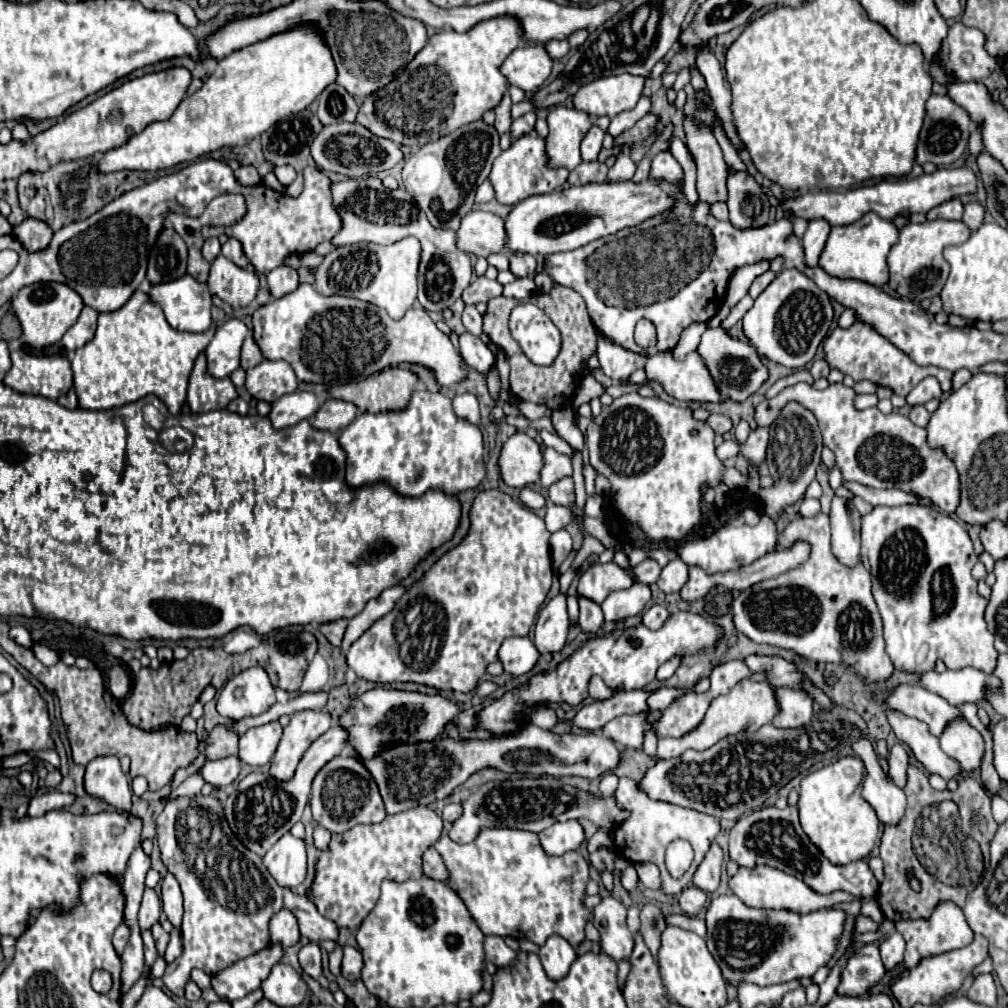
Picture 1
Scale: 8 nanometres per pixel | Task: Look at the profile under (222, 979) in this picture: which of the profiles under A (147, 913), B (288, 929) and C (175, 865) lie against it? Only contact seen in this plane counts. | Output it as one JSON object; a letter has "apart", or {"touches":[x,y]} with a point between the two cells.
{"A":"apart","B":{"touches":[278,944]},"C":{"touches":[241,959]}}

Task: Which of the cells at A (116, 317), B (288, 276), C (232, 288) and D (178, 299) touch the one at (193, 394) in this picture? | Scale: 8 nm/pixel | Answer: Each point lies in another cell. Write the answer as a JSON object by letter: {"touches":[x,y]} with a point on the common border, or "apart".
{"A":{"touches":[190,374]},"B":"apart","C":"apart","D":"apart"}

